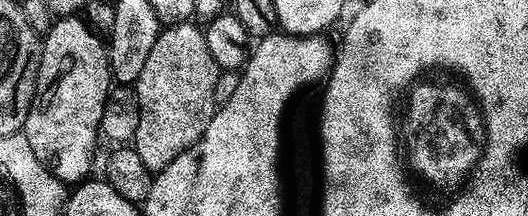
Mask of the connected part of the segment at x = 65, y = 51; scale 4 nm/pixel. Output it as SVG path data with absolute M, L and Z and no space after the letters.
M60 16L43 35L40 48L40 71L36 77L36 96L26 116L23 133L34 148L34 156L59 182L79 184L89 177L92 157L96 154L96 137L101 137L100 121L107 106L114 79L109 66L109 47L105 39L83 17Z

